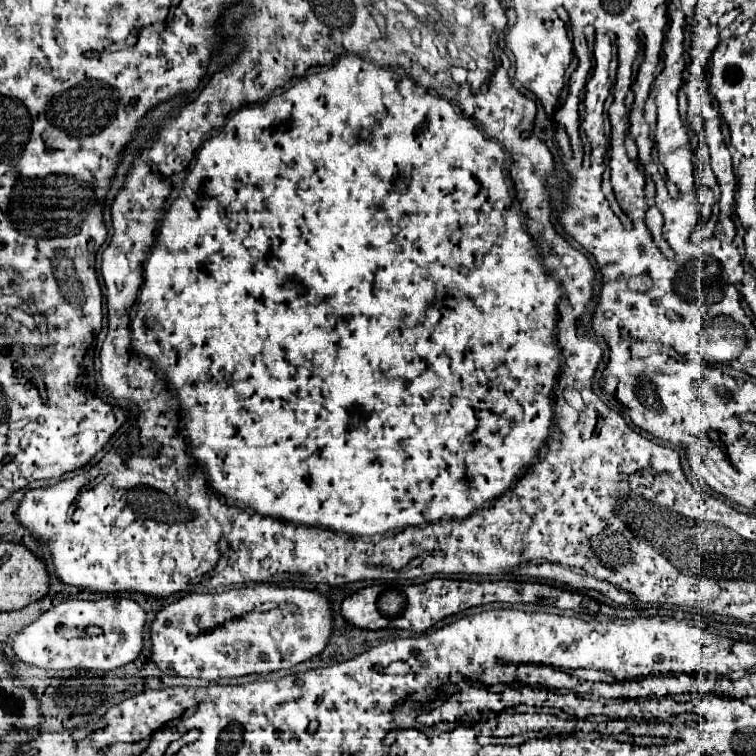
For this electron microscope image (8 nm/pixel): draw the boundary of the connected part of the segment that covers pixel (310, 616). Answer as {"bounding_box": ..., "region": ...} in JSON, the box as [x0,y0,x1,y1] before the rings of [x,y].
{"bounding_box":[151,583,333,679],"region":[[[261,583],[255,587],[241,587],[241,589],[231,589],[225,593],[191,593],[185,597],[165,605],[157,615],[155,621],[151,623],[151,659],[155,661],[155,665],[165,673],[165,675],[173,675],[173,677],[205,677],[205,679],[221,679],[221,677],[243,677],[243,675],[261,675],[261,673],[271,673],[271,671],[281,671],[281,669],[291,669],[297,663],[309,661],[313,657],[317,657],[319,653],[323,653],[323,649],[327,647],[329,639],[333,633],[333,612],[326,596],[321,595],[317,590],[306,590],[299,587],[278,587]]]}

